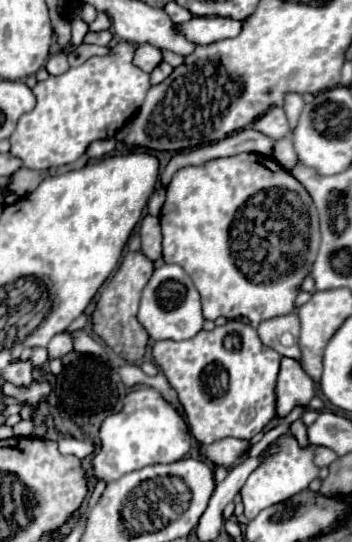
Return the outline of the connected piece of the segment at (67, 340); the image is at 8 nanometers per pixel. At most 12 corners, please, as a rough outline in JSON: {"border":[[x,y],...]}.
{"border":[[59,332],[47,346],[49,358],[73,350],[73,334]]}

